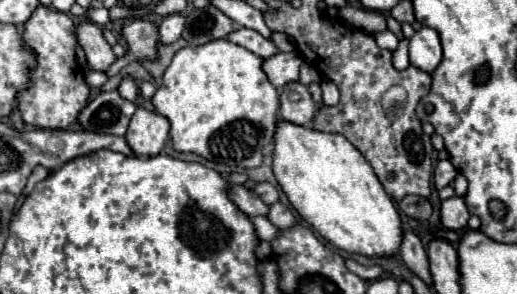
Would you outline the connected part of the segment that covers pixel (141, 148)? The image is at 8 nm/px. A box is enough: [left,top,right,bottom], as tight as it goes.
[126,108,170,156]

